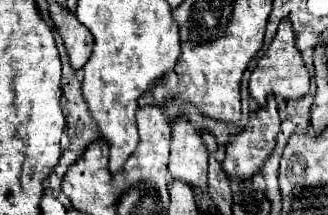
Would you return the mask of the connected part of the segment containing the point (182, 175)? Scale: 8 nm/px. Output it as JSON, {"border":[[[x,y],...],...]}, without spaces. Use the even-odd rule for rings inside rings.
{"border":[[[180,116],[172,126],[172,150],[168,172],[174,180],[182,180],[192,186],[192,190],[206,192],[206,148],[200,134]]]}

